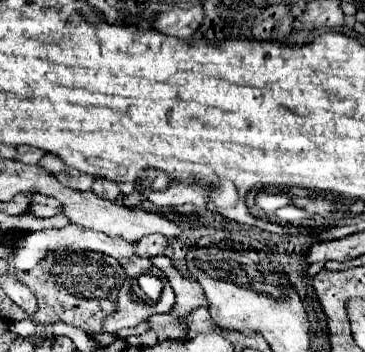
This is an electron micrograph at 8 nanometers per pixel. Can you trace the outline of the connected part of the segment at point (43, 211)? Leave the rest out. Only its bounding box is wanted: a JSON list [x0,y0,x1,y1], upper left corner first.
[29,193,63,217]

